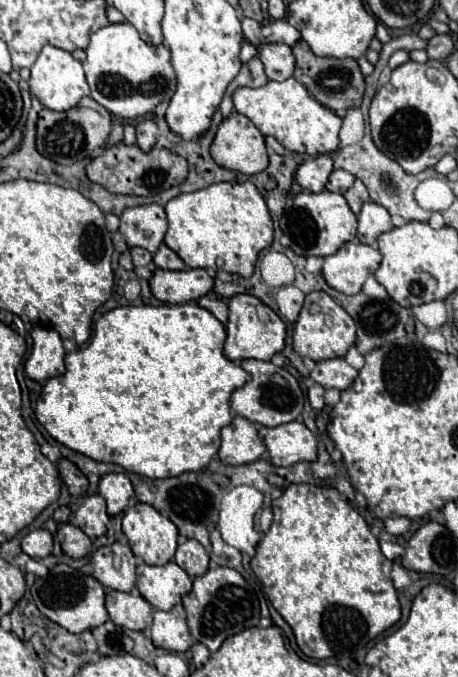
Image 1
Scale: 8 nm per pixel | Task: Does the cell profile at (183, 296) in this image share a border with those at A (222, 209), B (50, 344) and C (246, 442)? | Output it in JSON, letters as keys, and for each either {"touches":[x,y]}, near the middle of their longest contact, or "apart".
{"A":{"touches":[199,267]},"B":"apart","C":"apart"}

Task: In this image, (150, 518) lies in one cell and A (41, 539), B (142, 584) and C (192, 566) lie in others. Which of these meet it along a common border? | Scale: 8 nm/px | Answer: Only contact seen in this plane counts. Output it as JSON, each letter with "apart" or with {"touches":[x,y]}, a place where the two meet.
{"A":"apart","B":{"touches":[155,564]},"C":{"touches":[175,551]}}

